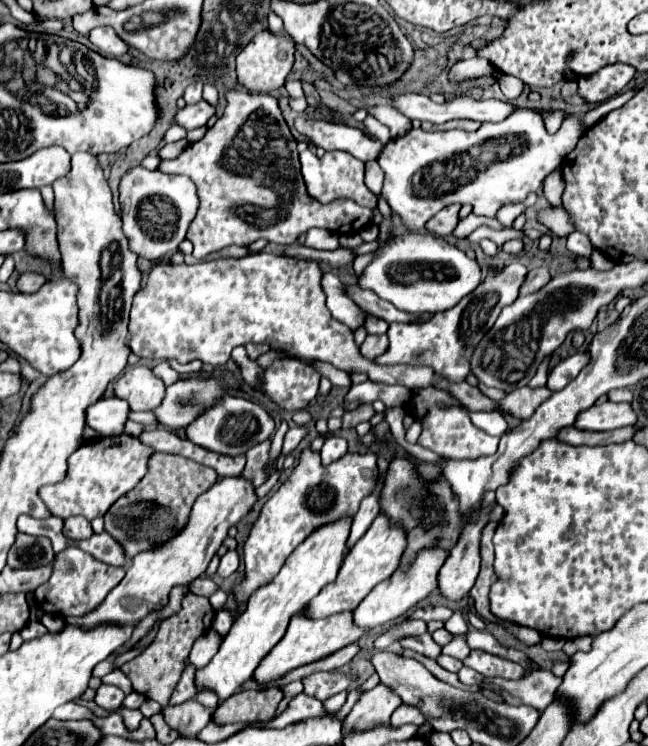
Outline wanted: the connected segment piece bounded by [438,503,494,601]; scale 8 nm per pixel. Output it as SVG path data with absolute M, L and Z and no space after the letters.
M494 503L480 511L480 521L476 525L466 525L460 541L446 557L438 573L438 593L444 599L460 601L474 587L480 569L480 531L486 525L492 507Z

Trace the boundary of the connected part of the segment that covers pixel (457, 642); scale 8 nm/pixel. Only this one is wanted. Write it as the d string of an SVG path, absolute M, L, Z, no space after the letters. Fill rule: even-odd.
M458 635L458 637L452 639L448 645L444 645L442 653L444 653L444 655L450 655L450 657L456 657L456 659L462 661L462 659L470 653L470 649L468 649L468 645L466 645L466 641L464 641L464 635Z

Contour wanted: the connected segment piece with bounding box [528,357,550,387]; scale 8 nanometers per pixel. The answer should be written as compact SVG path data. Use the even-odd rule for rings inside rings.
M550 357L544 359L544 363L540 363L540 371L536 371L536 375L530 379L530 387L542 387L546 385L546 375L548 375L548 365L550 365Z

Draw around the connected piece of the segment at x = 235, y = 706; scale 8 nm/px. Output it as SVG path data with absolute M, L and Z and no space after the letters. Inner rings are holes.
M276 687L264 689L264 691L246 689L238 695L232 695L232 699L228 699L220 705L220 709L214 713L216 723L226 725L226 723L256 721L260 711L266 711L266 715L258 721L270 721L270 713L276 711L276 707L282 699L283 693ZM268 707L274 707L274 709L268 709Z

